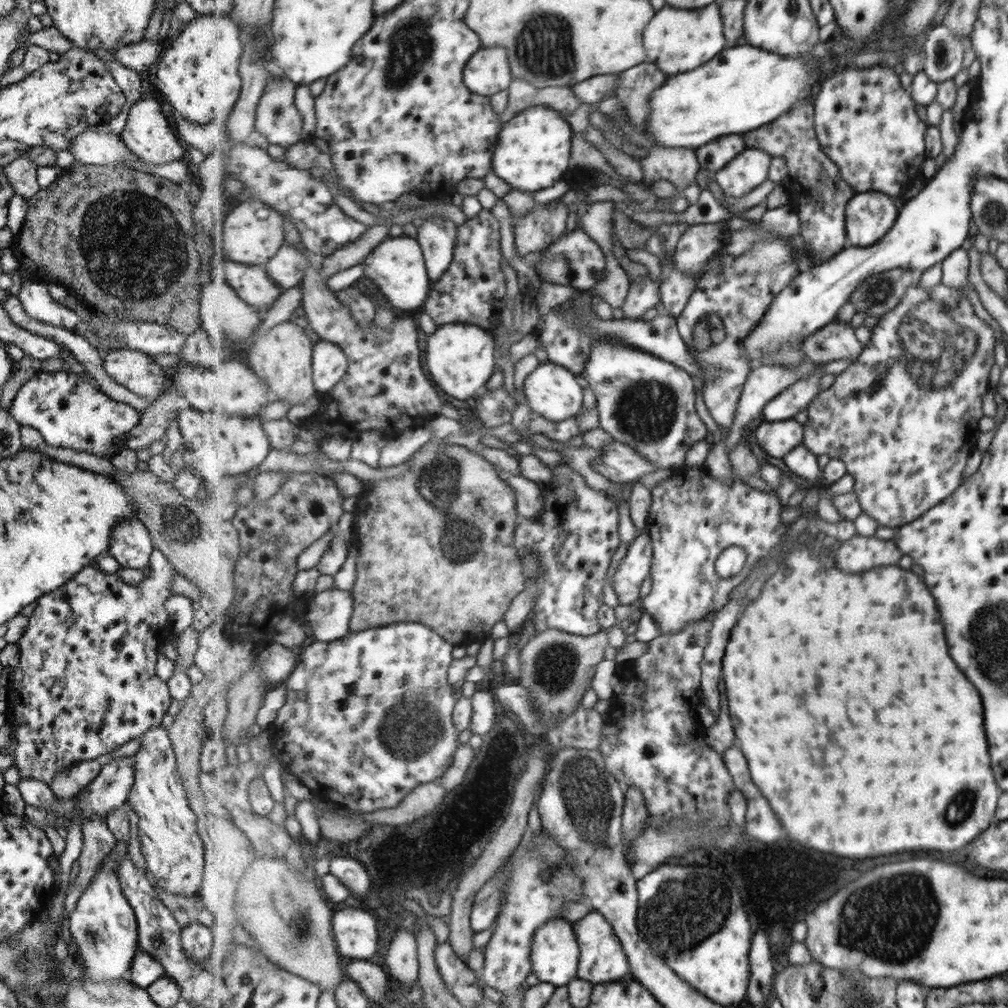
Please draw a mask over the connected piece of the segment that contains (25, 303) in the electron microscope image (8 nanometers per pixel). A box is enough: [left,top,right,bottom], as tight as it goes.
[16,281,79,332]

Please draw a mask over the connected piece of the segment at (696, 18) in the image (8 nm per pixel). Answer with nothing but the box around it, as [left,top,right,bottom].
[644,3,727,76]

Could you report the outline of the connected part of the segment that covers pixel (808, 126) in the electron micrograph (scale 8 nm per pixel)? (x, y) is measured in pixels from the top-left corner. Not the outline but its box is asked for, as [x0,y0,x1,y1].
[743,96,857,266]

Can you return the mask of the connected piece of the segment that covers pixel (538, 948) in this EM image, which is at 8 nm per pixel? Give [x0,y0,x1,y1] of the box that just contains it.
[533,918,581,988]

